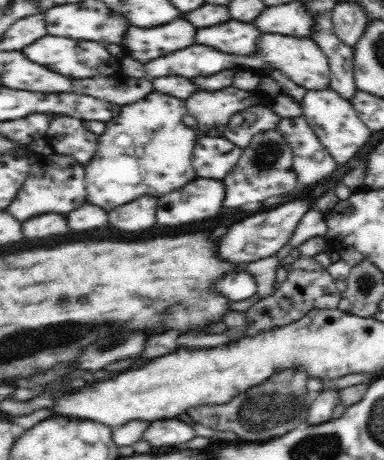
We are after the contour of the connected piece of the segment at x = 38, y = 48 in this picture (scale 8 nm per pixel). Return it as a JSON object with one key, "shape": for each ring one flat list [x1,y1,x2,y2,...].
{"shape":[[44,36,36,40,34,44,24,48,24,54,36,62,42,64,62,76,82,80,82,78,94,78,94,76,110,76,118,70,120,62,108,54,100,44,86,42,86,40,70,40,70,38,58,38,58,36]]}

